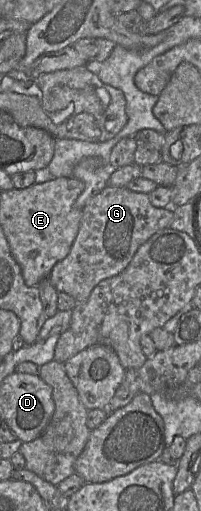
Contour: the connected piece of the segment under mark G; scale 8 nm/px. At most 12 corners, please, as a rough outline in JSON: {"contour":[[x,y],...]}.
{"contour":[[107,185],[48,280],[85,302],[168,228],[173,207]]}

